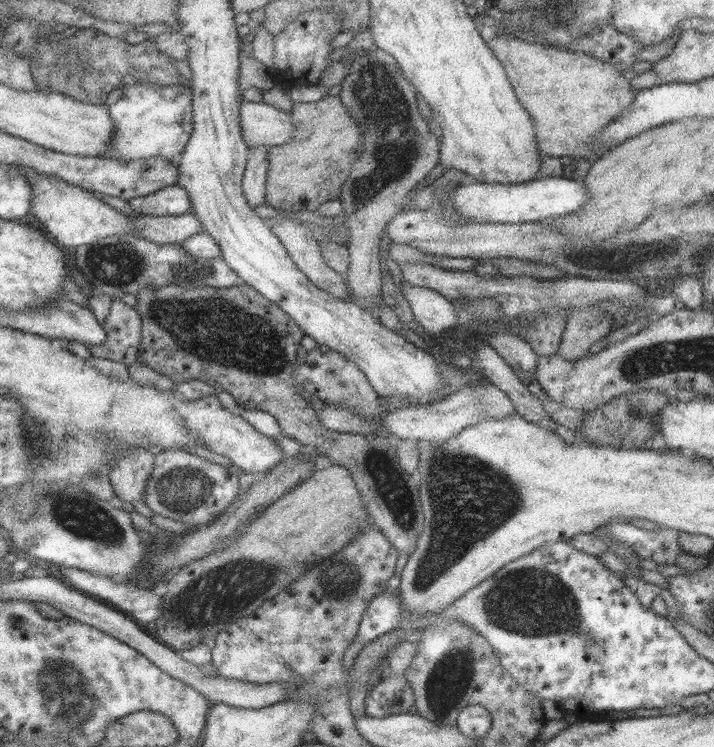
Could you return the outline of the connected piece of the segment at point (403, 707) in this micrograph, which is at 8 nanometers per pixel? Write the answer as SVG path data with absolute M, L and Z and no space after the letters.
M392 674L381 680L372 690L368 691L365 702L364 714L368 717L383 718L387 715L407 713L409 707L415 704L413 692L409 682L405 680L405 674Z

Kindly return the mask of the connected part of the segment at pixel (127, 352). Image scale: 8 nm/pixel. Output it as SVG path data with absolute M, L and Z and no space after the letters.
M117 295L111 296L109 313L101 329L105 331L103 344L84 344L91 356L122 362L127 368L137 361L141 364L137 358L137 346L141 342L141 318Z

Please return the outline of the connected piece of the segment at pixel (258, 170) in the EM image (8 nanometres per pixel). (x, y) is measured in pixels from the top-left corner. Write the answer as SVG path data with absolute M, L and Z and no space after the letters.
M255 145L255 147L249 148L241 186L243 197L251 208L265 202L265 180L268 166L269 161L267 161L267 147L265 145Z

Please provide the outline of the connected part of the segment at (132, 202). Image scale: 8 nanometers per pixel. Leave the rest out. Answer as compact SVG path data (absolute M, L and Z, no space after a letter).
M171 184L147 196L127 198L131 209L140 211L143 215L175 216L189 213L191 201L185 189Z

